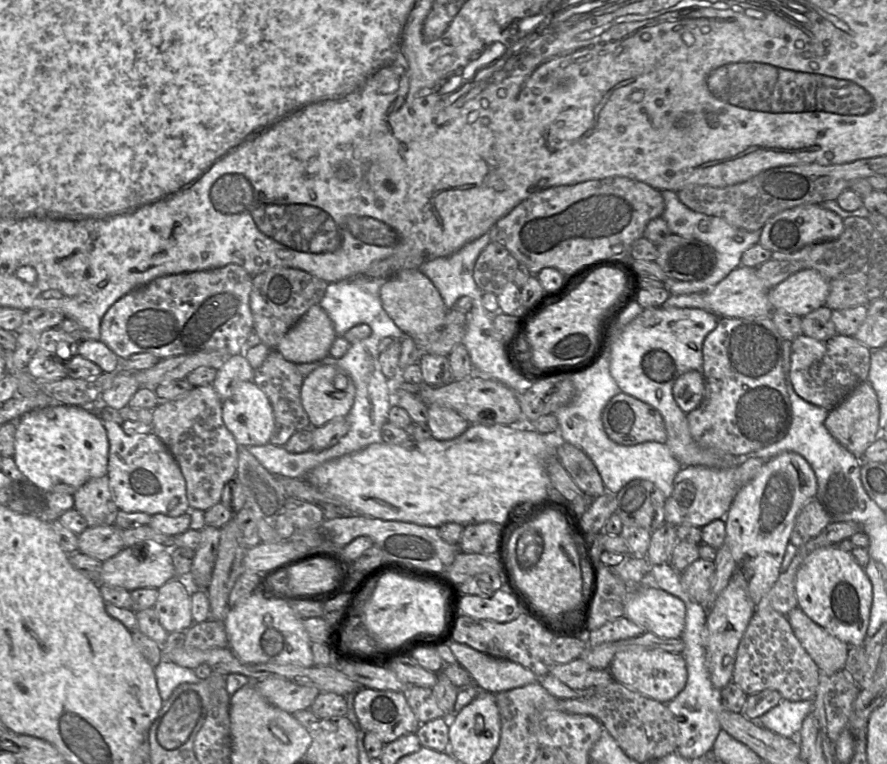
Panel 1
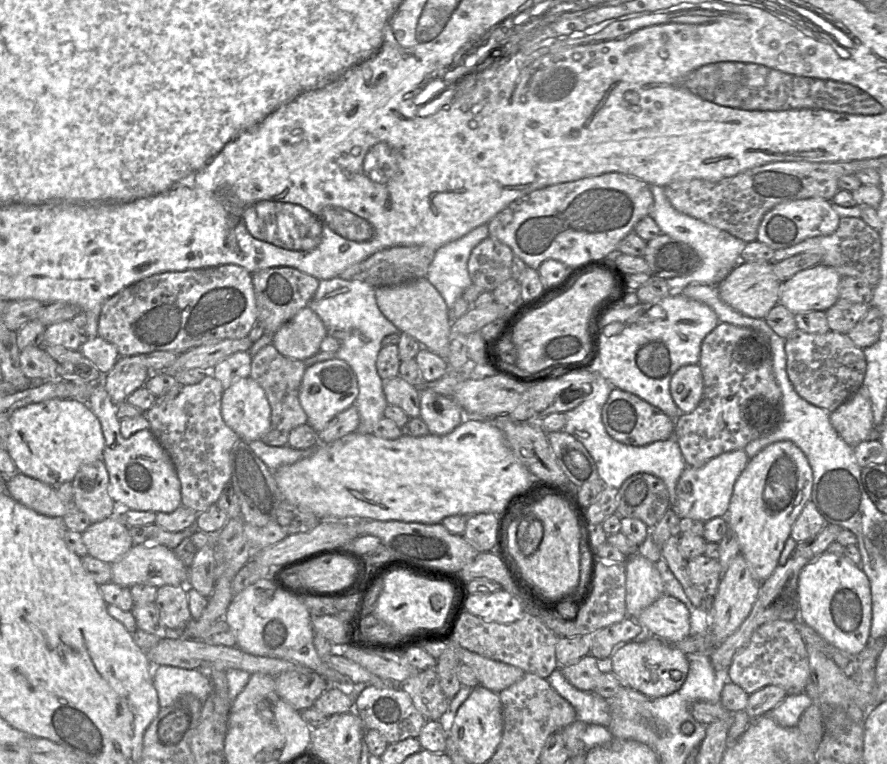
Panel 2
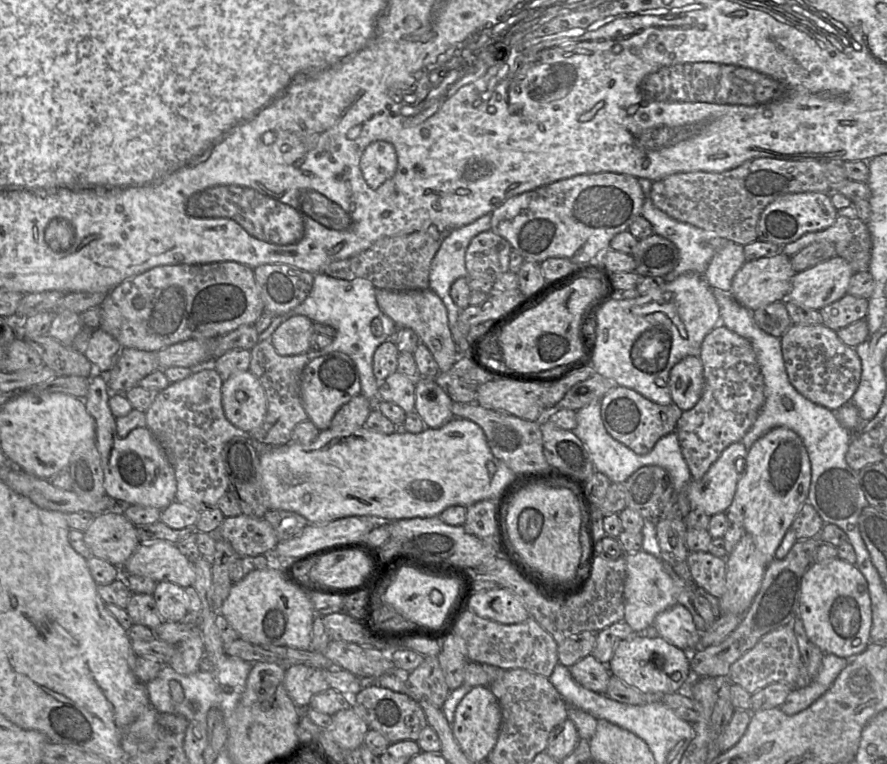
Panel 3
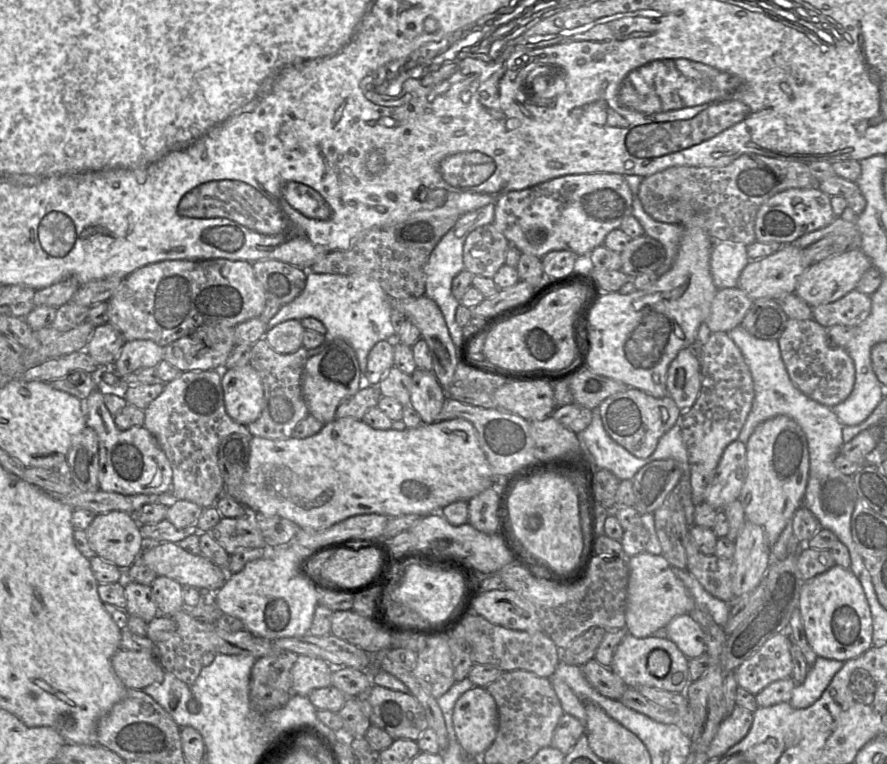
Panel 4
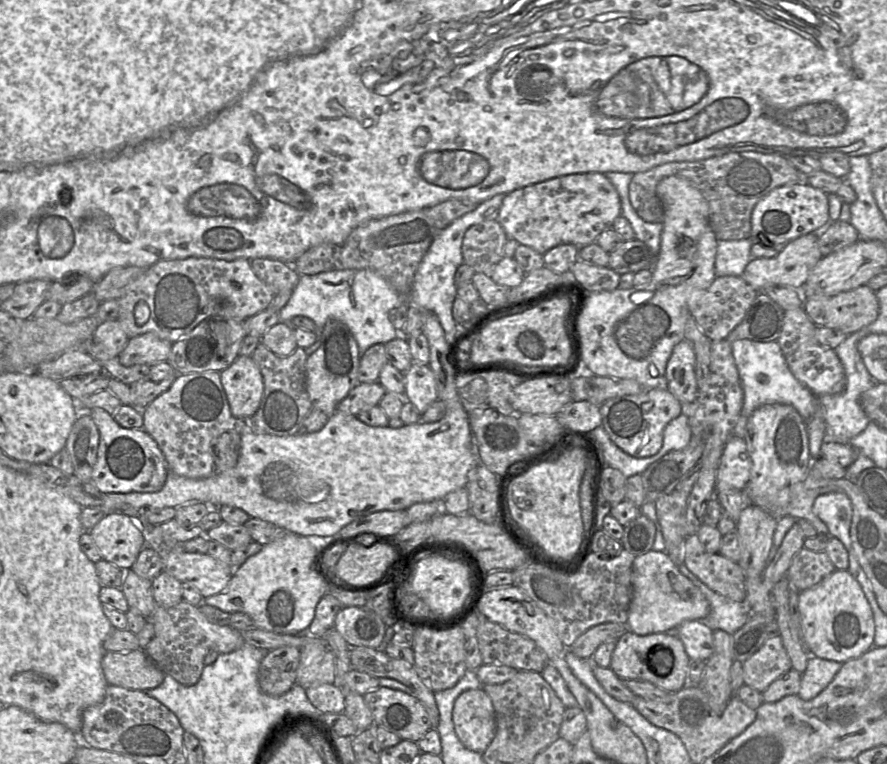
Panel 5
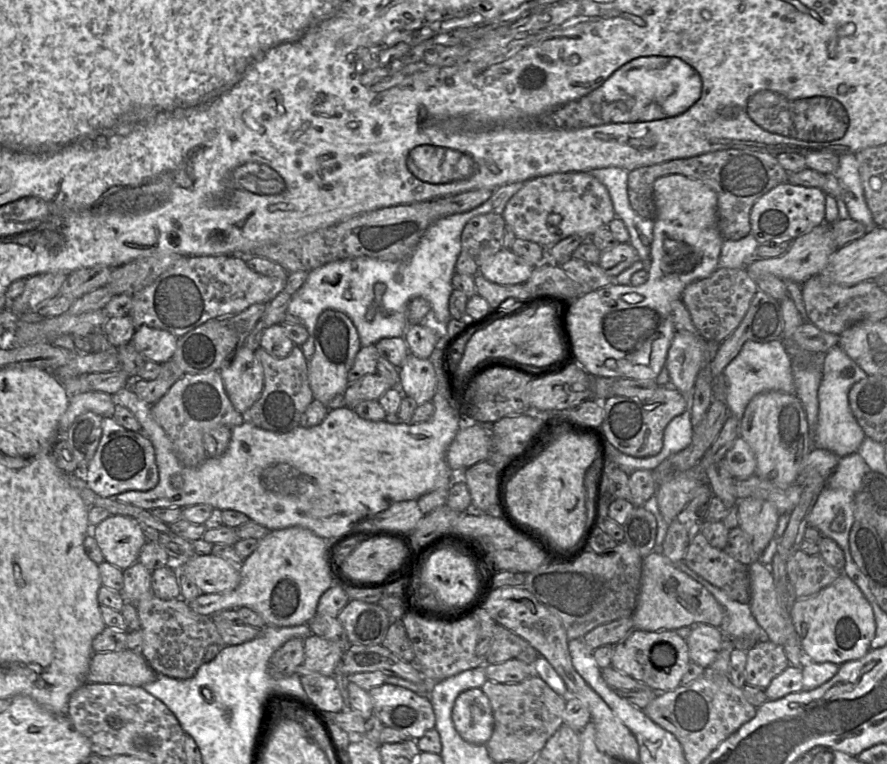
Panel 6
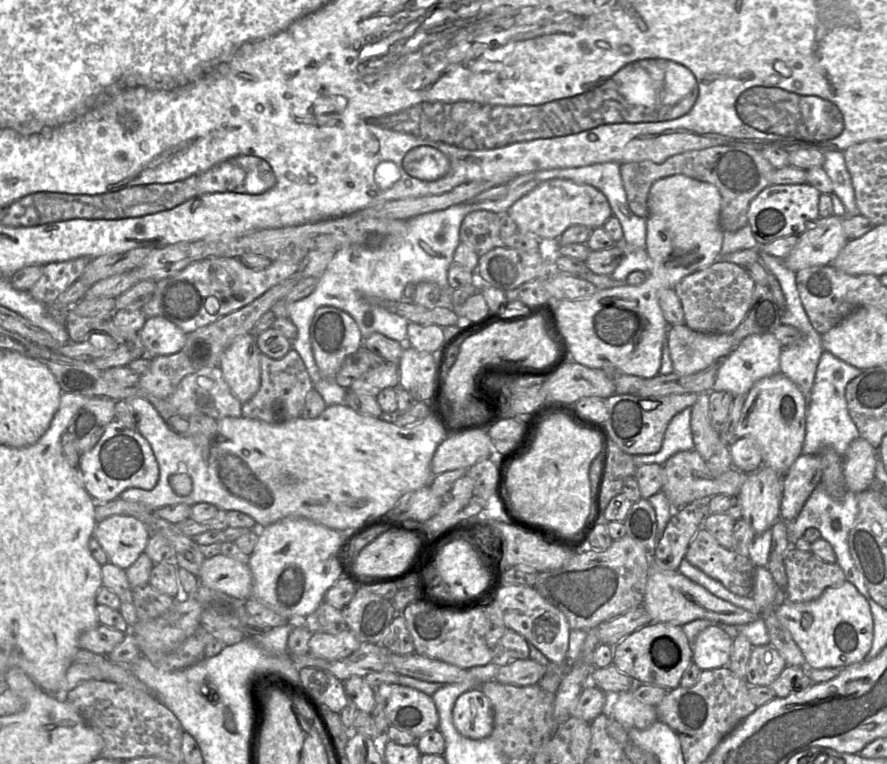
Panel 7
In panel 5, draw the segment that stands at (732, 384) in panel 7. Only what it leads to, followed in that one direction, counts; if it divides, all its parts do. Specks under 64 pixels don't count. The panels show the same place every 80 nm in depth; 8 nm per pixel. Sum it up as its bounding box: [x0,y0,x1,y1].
[731,339,821,437]

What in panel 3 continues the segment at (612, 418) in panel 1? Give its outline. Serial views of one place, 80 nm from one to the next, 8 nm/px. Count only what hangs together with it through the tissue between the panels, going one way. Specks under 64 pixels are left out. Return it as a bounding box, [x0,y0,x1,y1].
[601,386,682,455]

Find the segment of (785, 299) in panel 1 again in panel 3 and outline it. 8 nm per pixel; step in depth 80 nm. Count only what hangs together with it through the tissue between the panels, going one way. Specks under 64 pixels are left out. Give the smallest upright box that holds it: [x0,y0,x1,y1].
[786,256,854,310]

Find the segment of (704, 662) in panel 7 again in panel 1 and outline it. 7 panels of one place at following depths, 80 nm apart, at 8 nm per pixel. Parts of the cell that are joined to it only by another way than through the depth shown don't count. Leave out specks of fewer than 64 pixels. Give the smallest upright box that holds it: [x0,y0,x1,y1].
[625,584,685,638]

